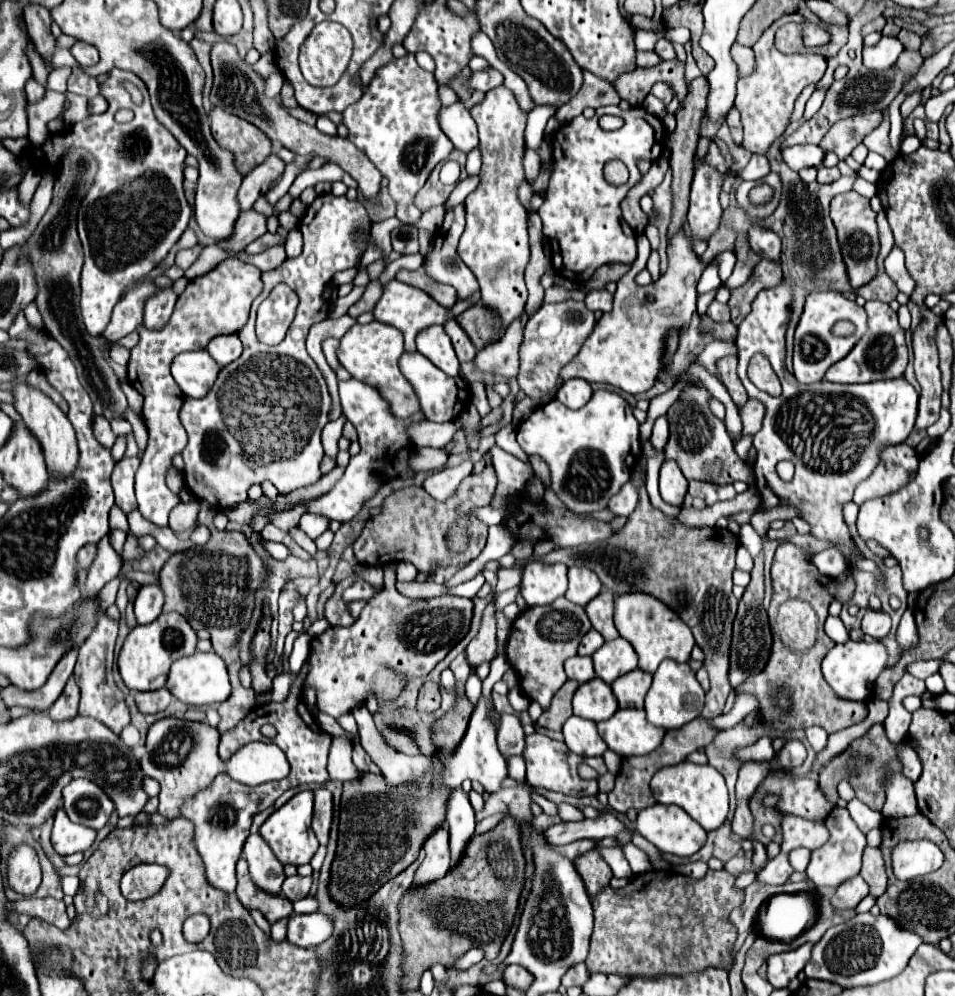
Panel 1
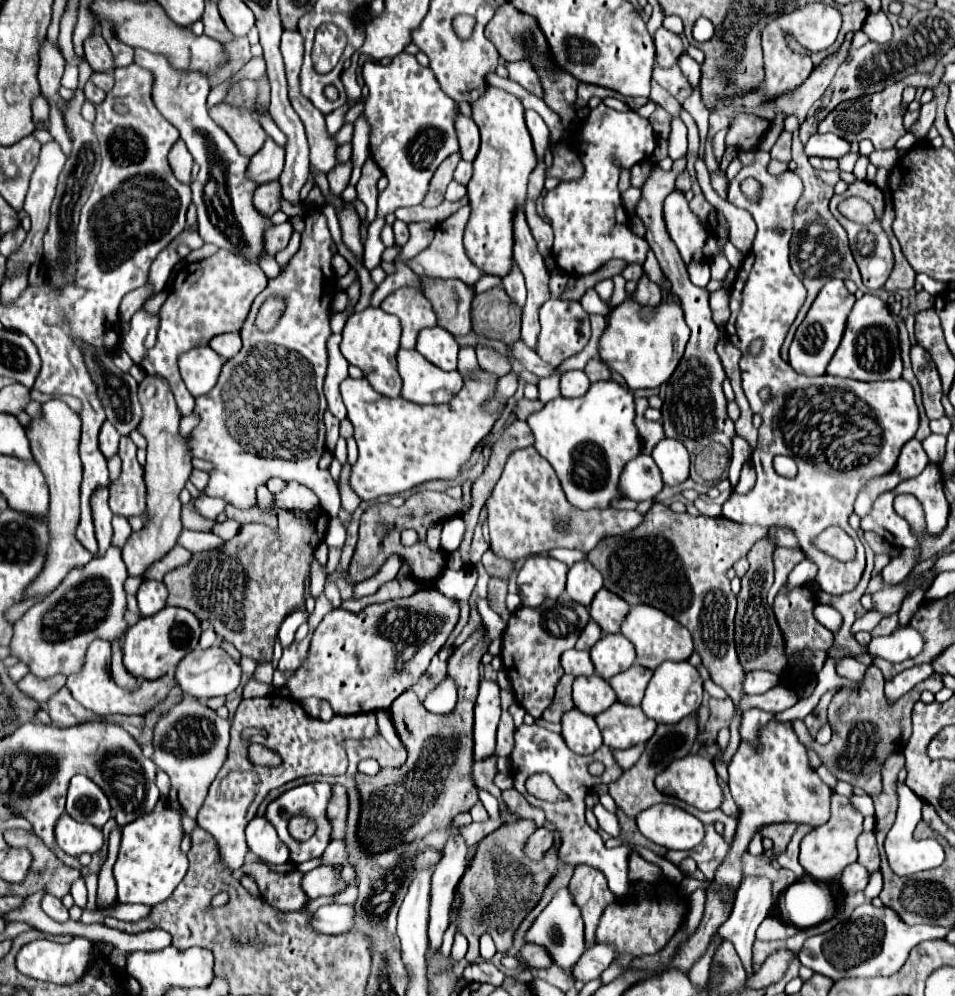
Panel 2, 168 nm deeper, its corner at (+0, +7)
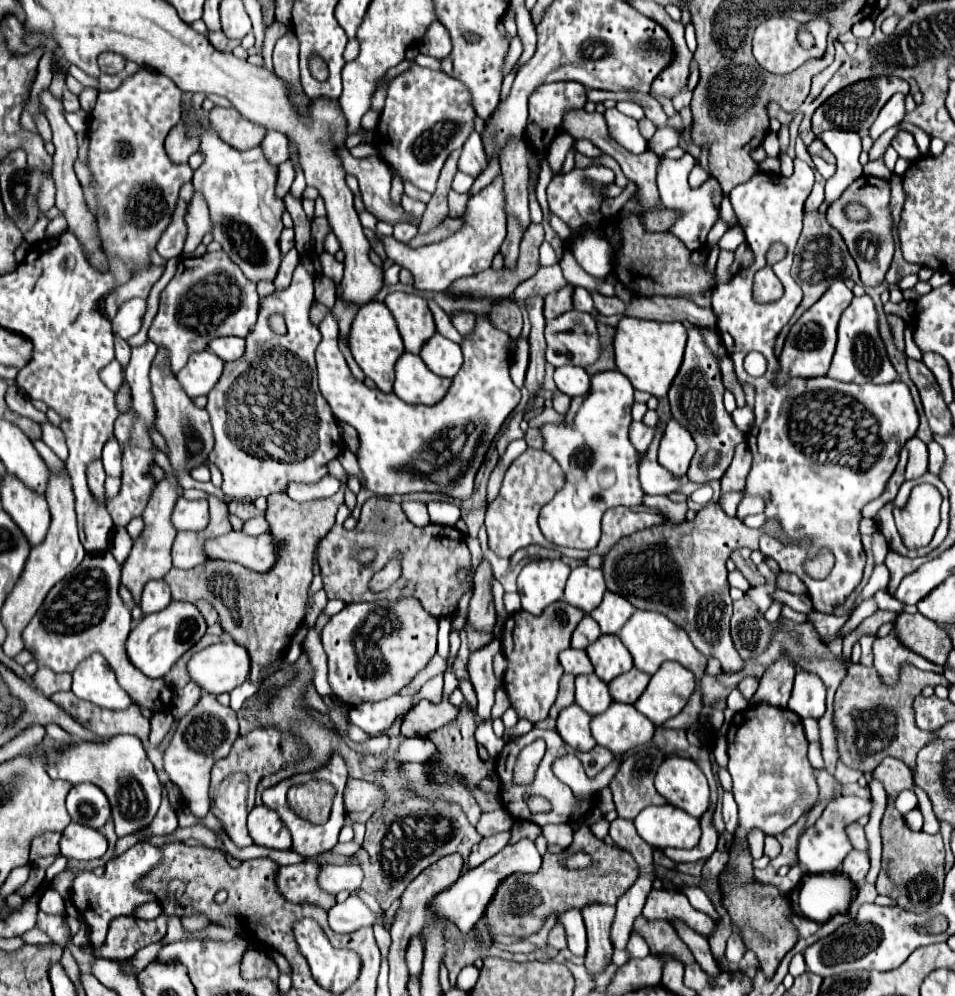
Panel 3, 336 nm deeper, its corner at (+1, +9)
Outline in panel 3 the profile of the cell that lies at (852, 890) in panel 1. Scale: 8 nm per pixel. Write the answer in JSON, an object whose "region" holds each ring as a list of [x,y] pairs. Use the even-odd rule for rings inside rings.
{"region":[[[852,850],[844,858],[844,864],[842,864],[842,872],[848,874],[856,886],[862,886],[864,884],[864,878],[866,878],[868,868],[870,868],[868,852],[858,852],[858,850]]]}

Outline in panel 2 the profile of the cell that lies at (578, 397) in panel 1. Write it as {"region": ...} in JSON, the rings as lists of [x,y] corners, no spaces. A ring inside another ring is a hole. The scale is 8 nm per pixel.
{"region":[[[569,370],[561,376],[561,396],[579,398],[589,390],[589,378],[583,370]]]}

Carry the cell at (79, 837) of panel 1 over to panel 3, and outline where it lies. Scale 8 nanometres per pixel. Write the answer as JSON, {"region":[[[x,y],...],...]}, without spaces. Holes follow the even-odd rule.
{"region":[[[70,822],[62,832],[60,850],[68,860],[102,858],[106,852],[106,838],[98,830],[88,830],[88,826]]]}

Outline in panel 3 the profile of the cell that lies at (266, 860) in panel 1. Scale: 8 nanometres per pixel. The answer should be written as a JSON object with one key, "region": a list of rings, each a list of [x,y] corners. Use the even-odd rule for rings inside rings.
{"region":[[[254,806],[248,814],[248,830],[258,846],[274,848],[274,850],[288,850],[292,846],[290,832],[286,824],[280,820],[280,816],[270,810],[268,806]]]}

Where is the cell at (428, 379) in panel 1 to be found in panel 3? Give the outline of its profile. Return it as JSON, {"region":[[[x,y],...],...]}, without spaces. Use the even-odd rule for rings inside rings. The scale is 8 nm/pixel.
{"region":[[[404,352],[396,362],[394,394],[408,404],[436,404],[448,392],[450,380],[428,370],[420,356]]]}

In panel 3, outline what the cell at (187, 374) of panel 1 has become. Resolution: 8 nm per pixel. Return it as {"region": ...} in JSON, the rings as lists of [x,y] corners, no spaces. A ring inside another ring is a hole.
{"region":[[[208,350],[196,352],[188,360],[188,364],[178,372],[178,380],[184,392],[190,398],[196,398],[196,396],[208,394],[214,388],[214,384],[222,374],[222,368],[224,368],[224,362],[216,354]]]}

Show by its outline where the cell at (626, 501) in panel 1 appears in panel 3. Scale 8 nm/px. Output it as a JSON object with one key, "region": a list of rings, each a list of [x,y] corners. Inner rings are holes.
{"region":[[[658,420],[654,440],[644,456],[644,460],[640,462],[640,484],[644,488],[646,494],[670,494],[676,492],[682,486],[682,480],[676,478],[674,474],[670,474],[666,468],[662,468],[658,464],[658,442],[664,434],[664,420]]]}

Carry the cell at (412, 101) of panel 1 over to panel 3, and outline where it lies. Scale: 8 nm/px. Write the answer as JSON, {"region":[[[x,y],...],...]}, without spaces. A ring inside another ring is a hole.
{"region":[[[414,64],[390,82],[386,104],[374,132],[374,144],[380,156],[394,166],[402,178],[414,182],[420,190],[434,192],[446,158],[452,150],[462,148],[472,134],[474,118],[476,112],[470,90],[460,80]]]}

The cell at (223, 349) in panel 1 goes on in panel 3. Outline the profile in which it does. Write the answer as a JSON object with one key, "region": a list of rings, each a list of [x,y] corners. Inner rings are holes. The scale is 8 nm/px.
{"region":[[[224,336],[224,338],[214,338],[210,342],[210,350],[220,356],[224,362],[232,362],[238,360],[244,350],[246,350],[246,342],[244,338],[236,338],[236,336]]]}

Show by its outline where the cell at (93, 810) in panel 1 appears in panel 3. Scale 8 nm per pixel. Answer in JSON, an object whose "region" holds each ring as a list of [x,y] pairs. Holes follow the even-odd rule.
{"region":[[[90,782],[72,786],[66,798],[66,808],[74,822],[92,826],[96,830],[100,830],[110,818],[110,804],[106,794]]]}

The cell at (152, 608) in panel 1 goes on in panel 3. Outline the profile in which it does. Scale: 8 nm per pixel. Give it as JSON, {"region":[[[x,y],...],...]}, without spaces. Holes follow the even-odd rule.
{"region":[[[152,580],[144,586],[140,608],[142,608],[144,614],[154,614],[154,612],[164,610],[170,602],[172,602],[170,586],[162,580]]]}

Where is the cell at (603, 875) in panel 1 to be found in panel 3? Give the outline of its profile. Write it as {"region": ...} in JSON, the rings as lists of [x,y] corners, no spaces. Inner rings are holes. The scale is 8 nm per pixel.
{"region":[[[592,904],[582,910],[586,930],[588,930],[588,952],[586,952],[586,968],[592,976],[602,972],[612,962],[612,940],[610,928],[614,922],[614,906]]]}

